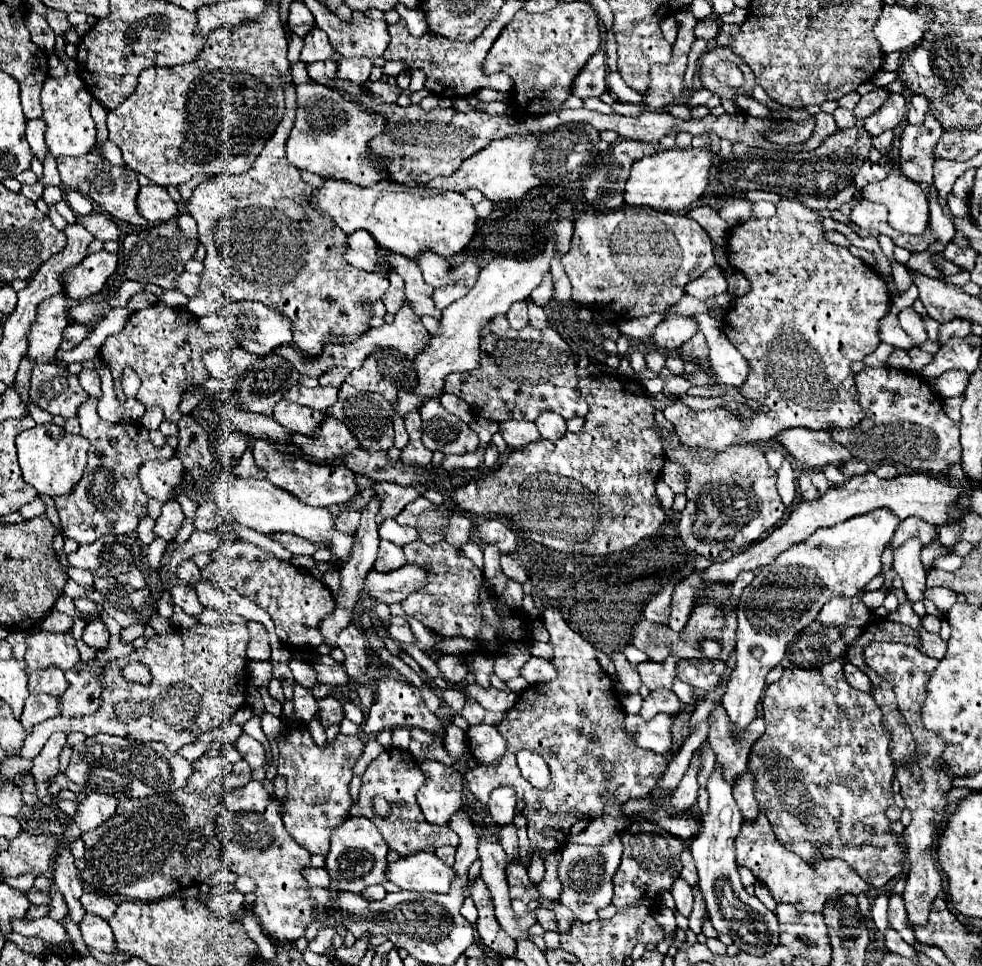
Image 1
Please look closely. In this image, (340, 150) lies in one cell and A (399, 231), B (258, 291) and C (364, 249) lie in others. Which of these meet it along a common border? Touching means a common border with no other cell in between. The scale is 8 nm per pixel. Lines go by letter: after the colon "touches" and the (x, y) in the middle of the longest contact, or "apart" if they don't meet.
A: touches (355, 184)
B: touches (290, 132)
C: apart

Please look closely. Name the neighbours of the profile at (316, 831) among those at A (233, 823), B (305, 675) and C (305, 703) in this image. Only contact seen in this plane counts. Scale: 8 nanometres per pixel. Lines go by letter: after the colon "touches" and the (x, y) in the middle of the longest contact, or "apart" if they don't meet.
A: touches (282, 820)
B: apart
C: touches (301, 722)

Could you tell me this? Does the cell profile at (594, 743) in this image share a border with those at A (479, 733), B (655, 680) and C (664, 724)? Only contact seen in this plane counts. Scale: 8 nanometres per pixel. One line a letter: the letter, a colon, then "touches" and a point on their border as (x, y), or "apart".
A: touches (502, 736)
B: apart
C: touches (637, 744)

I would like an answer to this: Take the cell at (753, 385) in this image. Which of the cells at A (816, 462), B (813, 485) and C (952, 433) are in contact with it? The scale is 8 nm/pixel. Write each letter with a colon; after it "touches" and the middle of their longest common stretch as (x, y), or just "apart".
A: touches (799, 426)
B: apart
C: touches (858, 404)

